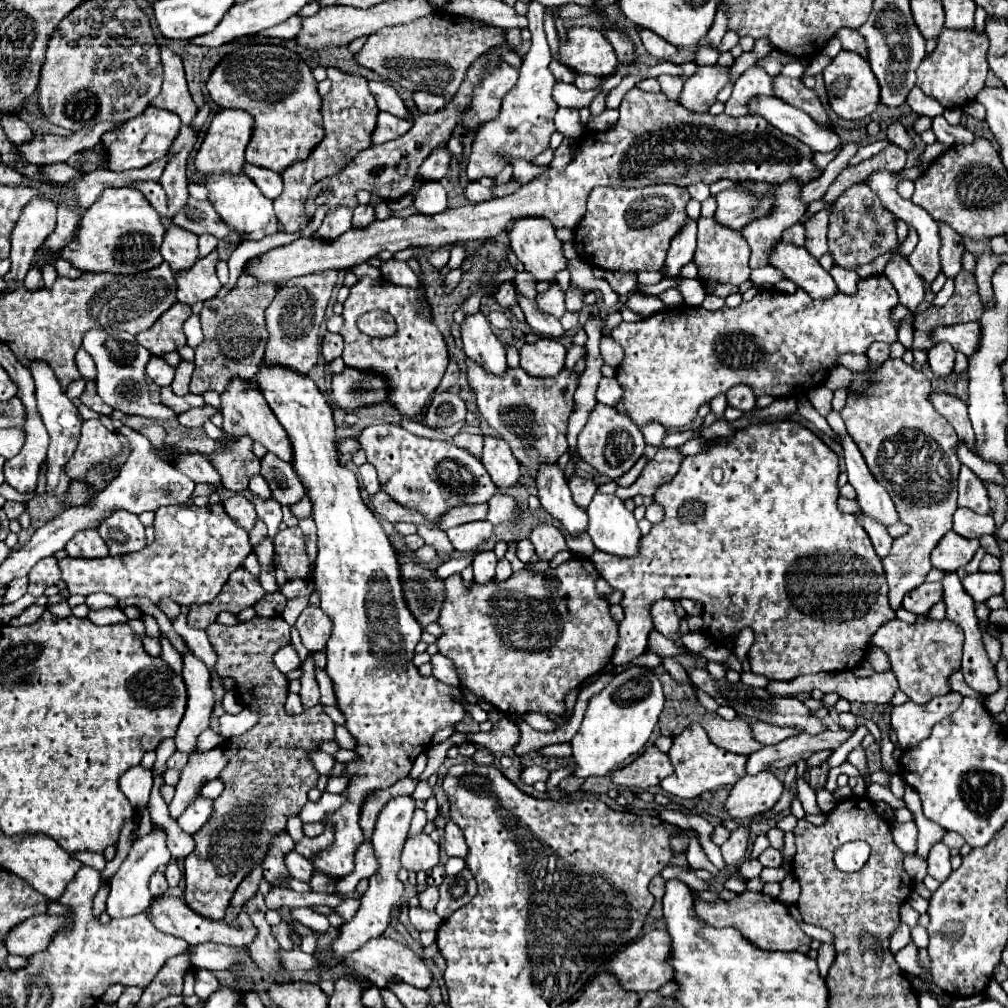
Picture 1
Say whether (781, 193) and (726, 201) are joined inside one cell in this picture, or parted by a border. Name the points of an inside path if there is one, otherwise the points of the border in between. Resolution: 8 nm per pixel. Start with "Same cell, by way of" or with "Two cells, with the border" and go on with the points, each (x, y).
Two cells, with the border (731, 189), (749, 189), (751, 192), (755, 193), (755, 196), (758, 199), (772, 198), (772, 201), (774, 201), (773, 209), (766, 215)

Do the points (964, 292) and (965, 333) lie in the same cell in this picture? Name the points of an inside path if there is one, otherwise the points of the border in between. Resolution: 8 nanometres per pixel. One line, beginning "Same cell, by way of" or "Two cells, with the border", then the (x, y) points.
Two cells, with the border (936, 343), (934, 341), (933, 334), (938, 327), (954, 326), (955, 324), (980, 321)

